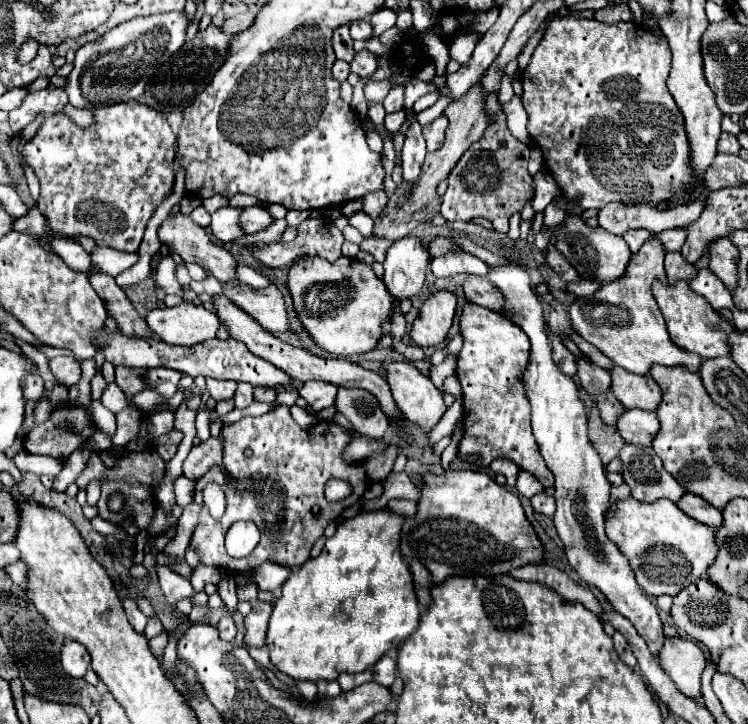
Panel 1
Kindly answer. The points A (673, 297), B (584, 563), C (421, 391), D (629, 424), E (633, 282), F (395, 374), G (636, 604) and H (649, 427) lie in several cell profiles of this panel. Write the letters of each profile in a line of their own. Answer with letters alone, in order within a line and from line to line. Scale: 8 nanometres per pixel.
A
B G
C F
D H
E

